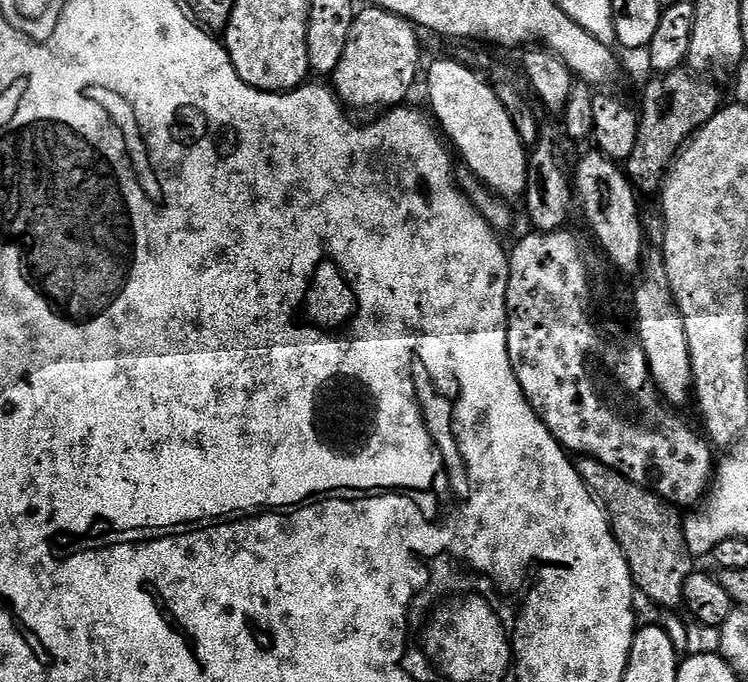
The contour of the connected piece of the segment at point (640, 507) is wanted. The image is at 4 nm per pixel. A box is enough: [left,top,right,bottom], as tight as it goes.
[578,459,694,610]

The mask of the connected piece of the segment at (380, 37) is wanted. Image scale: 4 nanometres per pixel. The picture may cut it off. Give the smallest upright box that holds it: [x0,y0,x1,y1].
[330,6,422,112]

